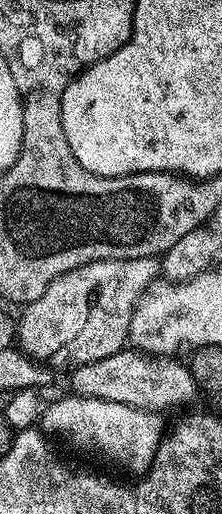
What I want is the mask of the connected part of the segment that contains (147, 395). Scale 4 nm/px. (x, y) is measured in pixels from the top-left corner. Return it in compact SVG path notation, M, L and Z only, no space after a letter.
M128 346L122 352L109 354L97 362L72 367L70 391L76 396L109 398L109 402L125 402L125 406L137 406L148 410L164 410L174 404L187 404L197 393L195 376L190 367L179 358L153 356Z

